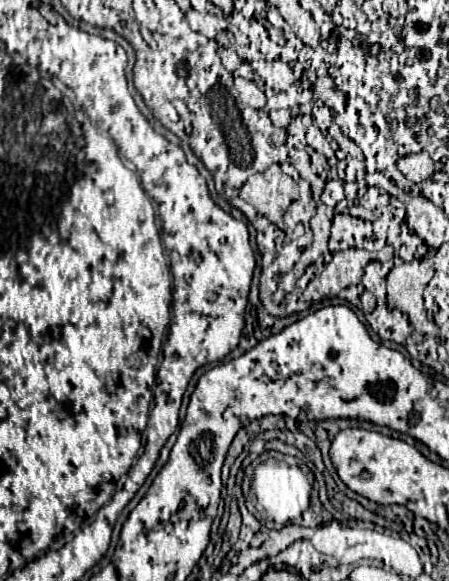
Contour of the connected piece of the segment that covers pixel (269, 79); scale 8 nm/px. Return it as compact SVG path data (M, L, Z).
M258 60L254 67L258 67L258 75L264 79L266 86L274 91L284 91L293 84L292 79L296 81L292 68L279 60L268 63Z

